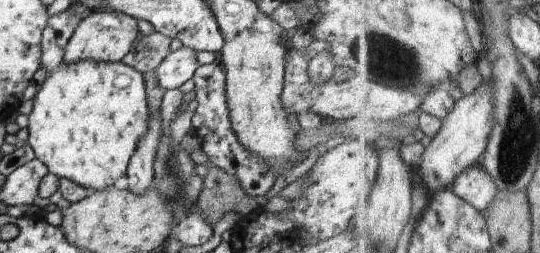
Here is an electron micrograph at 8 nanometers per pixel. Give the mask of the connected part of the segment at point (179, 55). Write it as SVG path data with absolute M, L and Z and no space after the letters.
M182 46L175 52L170 52L155 69L158 86L164 90L175 90L194 77L199 68L196 51Z

